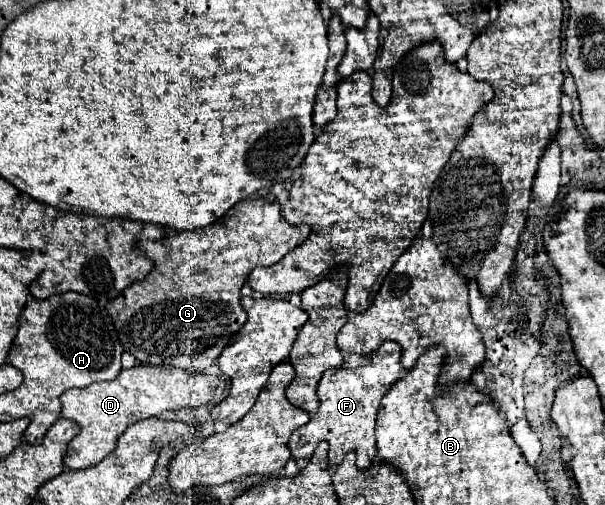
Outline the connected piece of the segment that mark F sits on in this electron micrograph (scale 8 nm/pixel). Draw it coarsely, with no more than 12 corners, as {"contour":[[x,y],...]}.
{"contour":[[401,348],[379,350],[327,370],[319,410],[289,438],[305,468],[319,442],[327,462],[357,452],[375,462],[379,402],[401,376]]}

